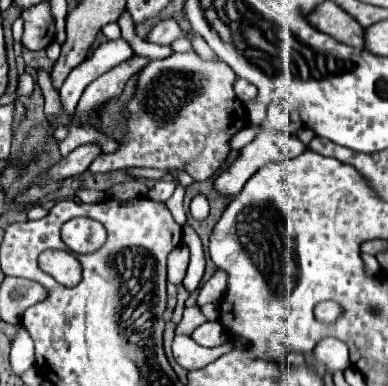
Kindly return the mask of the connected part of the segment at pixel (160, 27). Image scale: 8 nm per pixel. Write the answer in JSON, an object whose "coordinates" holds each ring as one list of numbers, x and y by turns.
{"coordinates":[[170,18,170,20,162,20,162,22,154,24,152,30,150,30,148,36,146,36,146,42,172,44,178,36,180,36,180,26,176,24,174,18]]}

